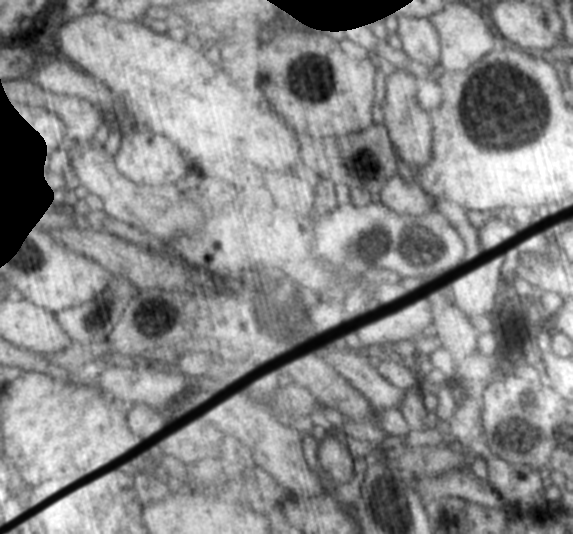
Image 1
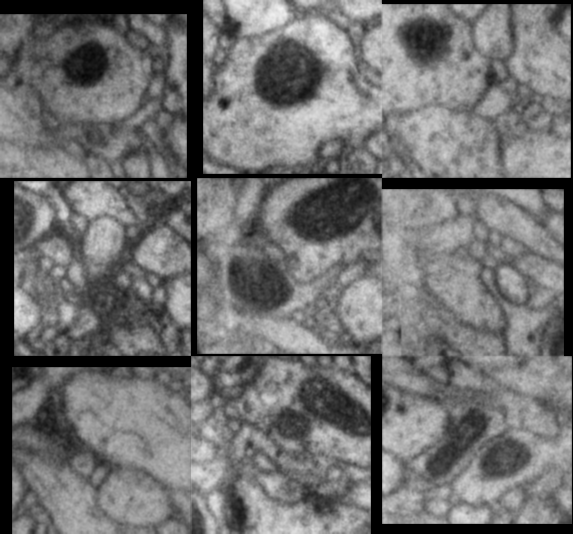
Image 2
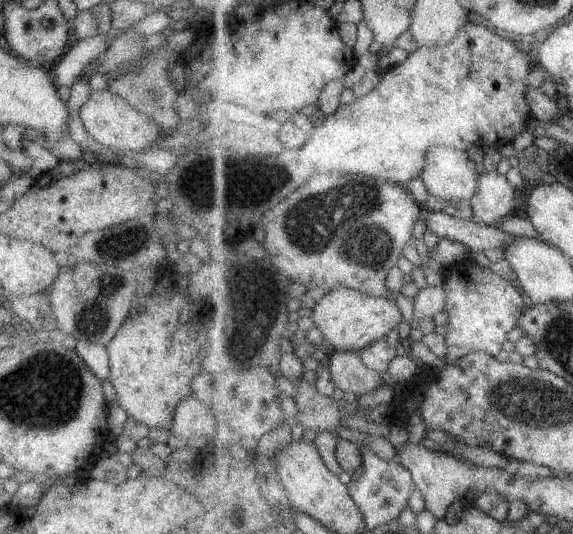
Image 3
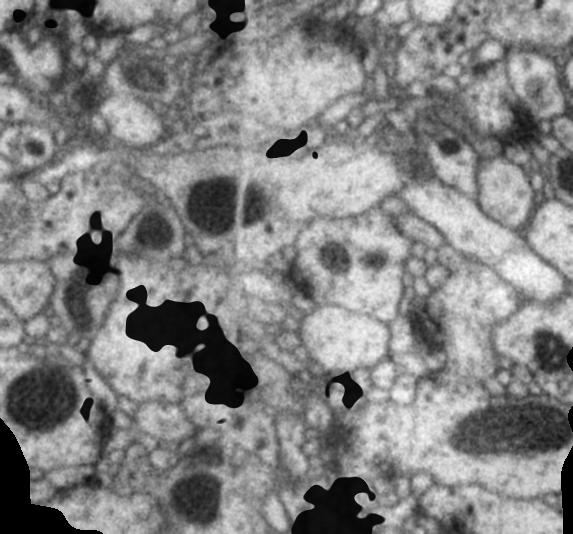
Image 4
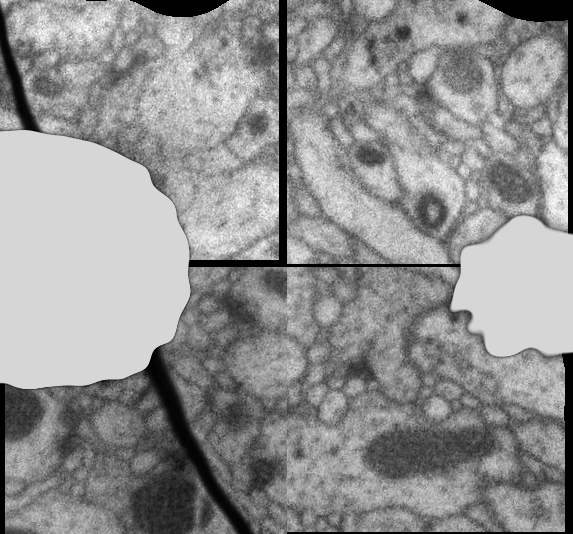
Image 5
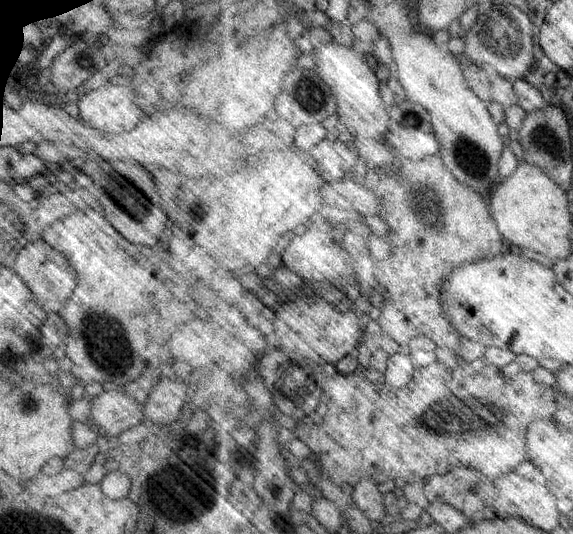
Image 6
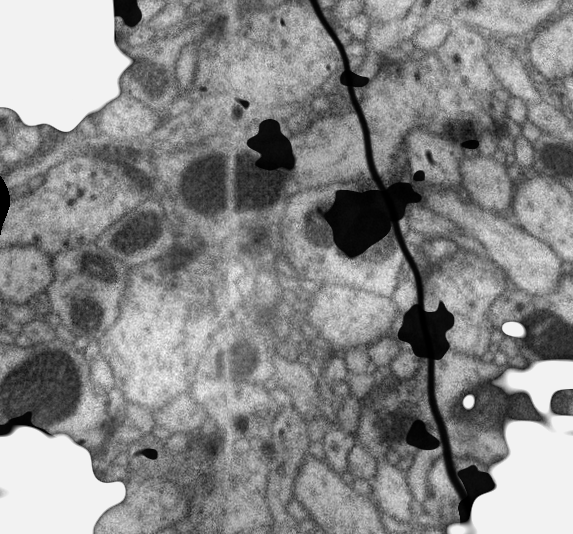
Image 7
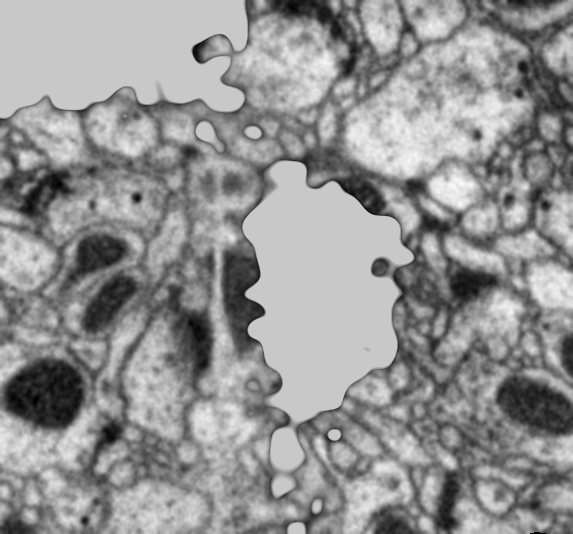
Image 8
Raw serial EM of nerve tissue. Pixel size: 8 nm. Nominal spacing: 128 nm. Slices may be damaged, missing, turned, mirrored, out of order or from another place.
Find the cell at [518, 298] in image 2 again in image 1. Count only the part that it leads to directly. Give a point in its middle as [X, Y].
[334, 455]

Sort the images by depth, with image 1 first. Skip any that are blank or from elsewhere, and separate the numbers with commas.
1, 2, 8, 3, 7, 4, 5, 6

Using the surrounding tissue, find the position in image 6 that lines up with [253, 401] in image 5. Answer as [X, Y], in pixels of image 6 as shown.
[308, 364]

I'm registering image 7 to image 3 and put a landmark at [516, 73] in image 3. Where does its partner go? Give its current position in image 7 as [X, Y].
[507, 76]

